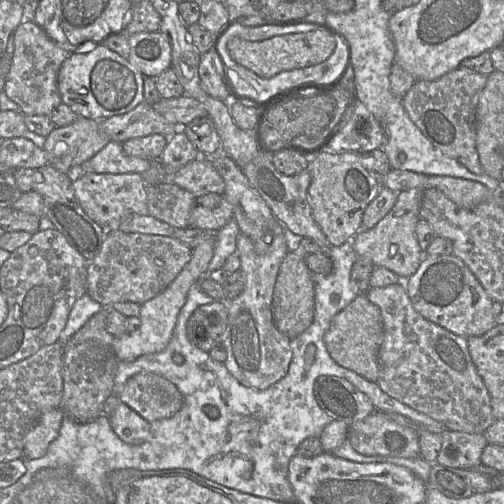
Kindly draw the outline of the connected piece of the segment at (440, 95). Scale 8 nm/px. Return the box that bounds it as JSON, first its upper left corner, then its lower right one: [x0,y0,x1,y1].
[401,66,486,175]

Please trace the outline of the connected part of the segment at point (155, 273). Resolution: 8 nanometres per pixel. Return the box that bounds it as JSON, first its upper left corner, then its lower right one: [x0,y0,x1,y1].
[86,229,192,307]

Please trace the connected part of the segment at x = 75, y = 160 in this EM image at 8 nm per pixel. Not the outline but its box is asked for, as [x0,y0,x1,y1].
[44,117,109,174]

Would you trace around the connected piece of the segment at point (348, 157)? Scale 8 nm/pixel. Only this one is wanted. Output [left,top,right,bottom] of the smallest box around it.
[308,151,381,246]

